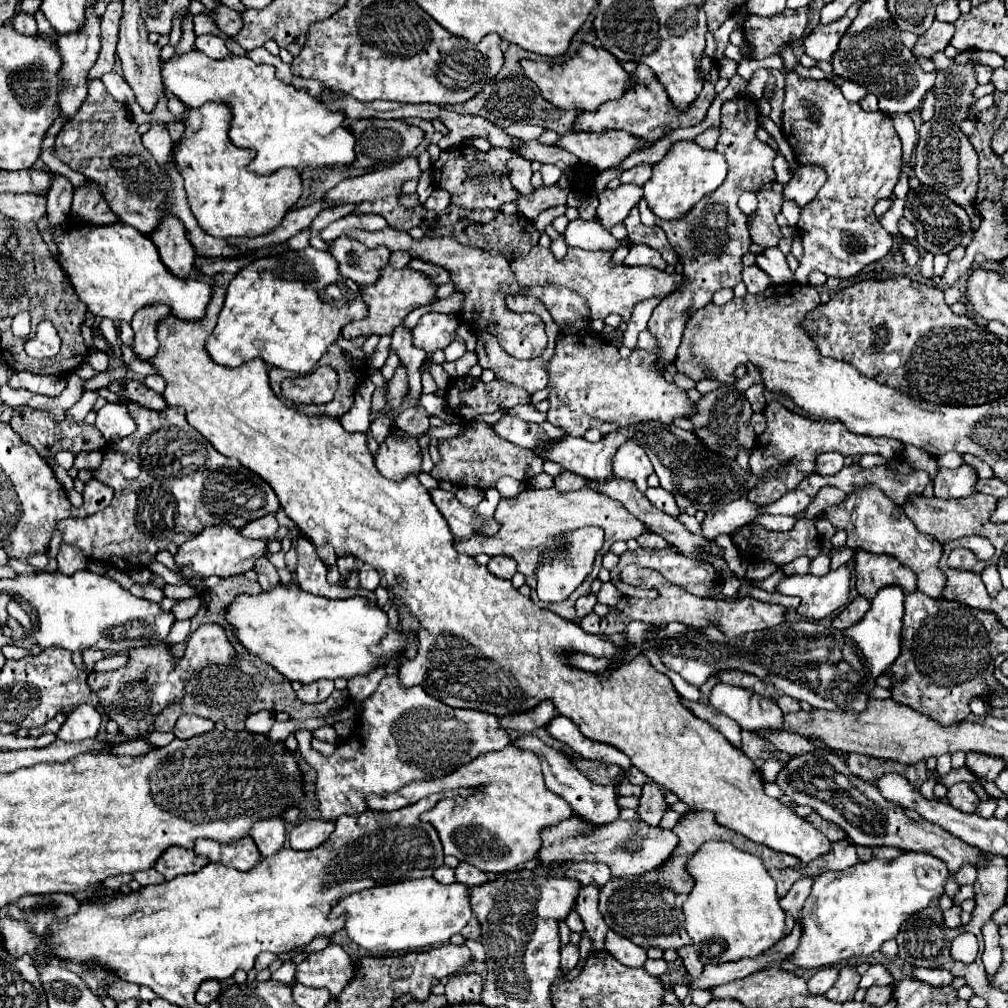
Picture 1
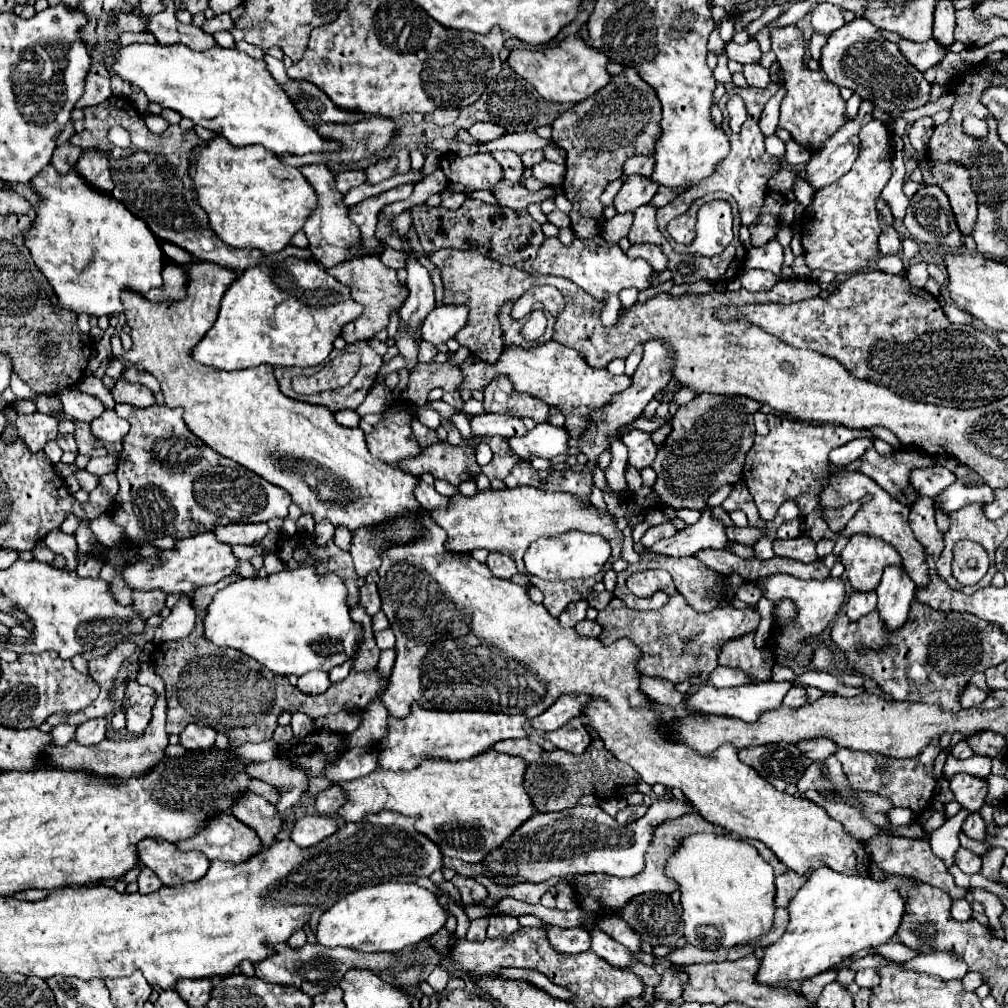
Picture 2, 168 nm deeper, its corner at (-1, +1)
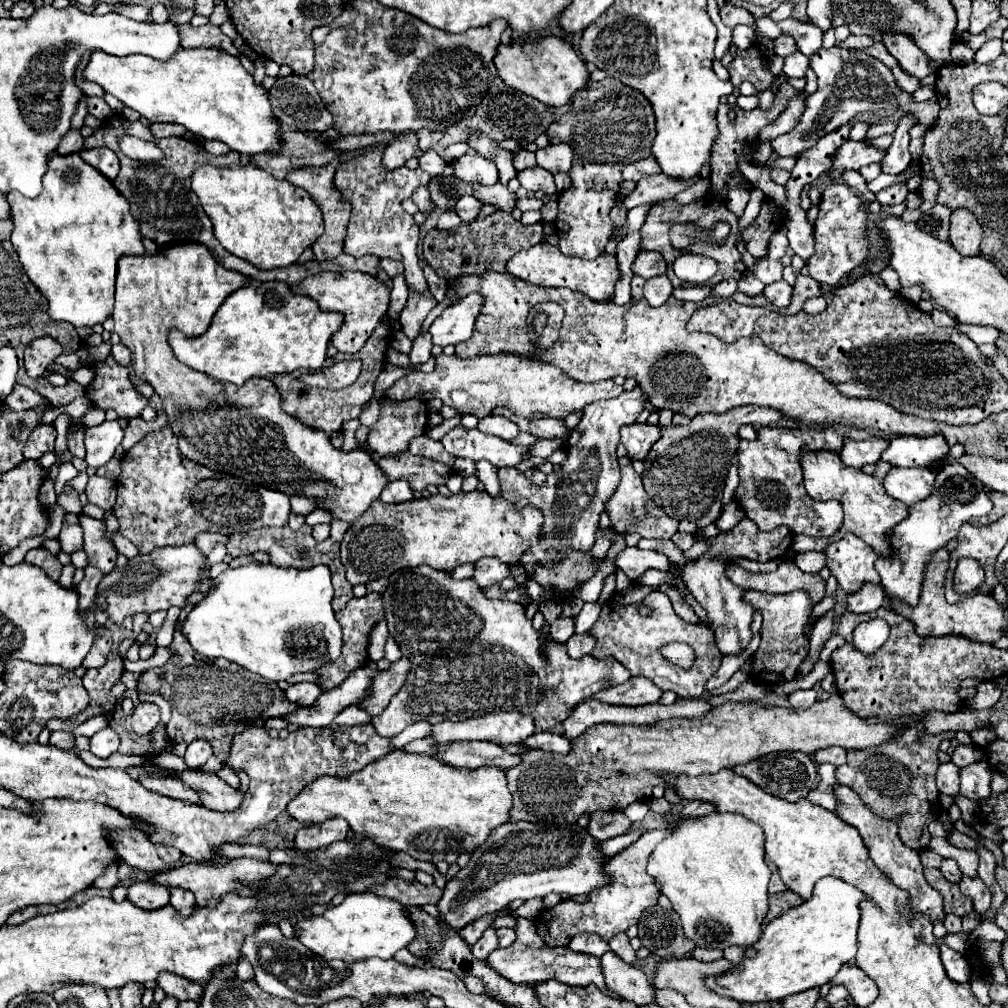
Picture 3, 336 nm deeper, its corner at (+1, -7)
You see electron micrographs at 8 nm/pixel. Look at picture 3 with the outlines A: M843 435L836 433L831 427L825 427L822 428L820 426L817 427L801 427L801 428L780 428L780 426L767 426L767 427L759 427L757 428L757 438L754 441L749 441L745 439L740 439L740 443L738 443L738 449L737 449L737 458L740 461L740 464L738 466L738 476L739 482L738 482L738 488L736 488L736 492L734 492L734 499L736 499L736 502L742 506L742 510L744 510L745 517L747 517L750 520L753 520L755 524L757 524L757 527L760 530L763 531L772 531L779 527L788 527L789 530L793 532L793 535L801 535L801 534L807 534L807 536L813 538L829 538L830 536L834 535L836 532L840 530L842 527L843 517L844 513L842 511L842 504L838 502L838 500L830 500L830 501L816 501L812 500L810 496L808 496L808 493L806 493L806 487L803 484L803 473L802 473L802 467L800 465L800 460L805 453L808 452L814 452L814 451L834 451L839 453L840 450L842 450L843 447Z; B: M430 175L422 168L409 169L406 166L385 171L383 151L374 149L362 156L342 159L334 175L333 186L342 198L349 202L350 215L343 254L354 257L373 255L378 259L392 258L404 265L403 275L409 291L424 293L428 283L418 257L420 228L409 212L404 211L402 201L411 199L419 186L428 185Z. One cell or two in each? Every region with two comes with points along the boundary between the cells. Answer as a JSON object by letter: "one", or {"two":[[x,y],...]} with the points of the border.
{"A":"one","B":"one"}

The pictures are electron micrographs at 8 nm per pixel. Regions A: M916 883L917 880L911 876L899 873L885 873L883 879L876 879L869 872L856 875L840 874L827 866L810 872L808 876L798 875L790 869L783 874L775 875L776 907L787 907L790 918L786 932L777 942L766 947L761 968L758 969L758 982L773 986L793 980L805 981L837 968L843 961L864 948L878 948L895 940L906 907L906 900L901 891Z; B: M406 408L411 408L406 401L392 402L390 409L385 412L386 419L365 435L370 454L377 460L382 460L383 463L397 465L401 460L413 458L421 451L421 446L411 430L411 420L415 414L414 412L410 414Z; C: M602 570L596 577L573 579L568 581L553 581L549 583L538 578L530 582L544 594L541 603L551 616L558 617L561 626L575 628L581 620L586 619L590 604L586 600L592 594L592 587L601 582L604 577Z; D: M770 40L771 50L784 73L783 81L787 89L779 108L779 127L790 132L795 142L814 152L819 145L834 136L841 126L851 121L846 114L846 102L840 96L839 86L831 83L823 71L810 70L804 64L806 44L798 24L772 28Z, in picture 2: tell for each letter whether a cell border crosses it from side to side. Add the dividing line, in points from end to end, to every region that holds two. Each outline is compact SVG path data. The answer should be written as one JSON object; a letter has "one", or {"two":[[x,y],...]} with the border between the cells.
{"A":{"two":[[807,876],[804,883],[791,898],[787,907]]},"B":"one","C":{"two":[[585,599],[571,602],[558,617]]},"D":"one"}

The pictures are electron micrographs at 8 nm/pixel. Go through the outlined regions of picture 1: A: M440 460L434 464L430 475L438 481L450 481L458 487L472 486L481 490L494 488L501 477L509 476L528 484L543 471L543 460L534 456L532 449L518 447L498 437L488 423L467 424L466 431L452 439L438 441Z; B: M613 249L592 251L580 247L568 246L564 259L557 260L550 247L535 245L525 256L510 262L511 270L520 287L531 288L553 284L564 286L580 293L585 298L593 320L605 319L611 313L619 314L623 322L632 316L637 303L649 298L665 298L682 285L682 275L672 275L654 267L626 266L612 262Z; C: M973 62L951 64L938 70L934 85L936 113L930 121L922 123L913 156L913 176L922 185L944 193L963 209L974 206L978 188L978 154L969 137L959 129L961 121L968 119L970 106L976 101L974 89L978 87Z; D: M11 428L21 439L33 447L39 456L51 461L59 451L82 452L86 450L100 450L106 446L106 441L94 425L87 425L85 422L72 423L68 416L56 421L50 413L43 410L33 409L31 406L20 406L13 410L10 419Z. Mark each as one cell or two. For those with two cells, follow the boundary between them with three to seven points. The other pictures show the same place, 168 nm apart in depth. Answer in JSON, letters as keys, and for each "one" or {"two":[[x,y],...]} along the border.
{"A":"one","B":"one","C":"one","D":"one"}

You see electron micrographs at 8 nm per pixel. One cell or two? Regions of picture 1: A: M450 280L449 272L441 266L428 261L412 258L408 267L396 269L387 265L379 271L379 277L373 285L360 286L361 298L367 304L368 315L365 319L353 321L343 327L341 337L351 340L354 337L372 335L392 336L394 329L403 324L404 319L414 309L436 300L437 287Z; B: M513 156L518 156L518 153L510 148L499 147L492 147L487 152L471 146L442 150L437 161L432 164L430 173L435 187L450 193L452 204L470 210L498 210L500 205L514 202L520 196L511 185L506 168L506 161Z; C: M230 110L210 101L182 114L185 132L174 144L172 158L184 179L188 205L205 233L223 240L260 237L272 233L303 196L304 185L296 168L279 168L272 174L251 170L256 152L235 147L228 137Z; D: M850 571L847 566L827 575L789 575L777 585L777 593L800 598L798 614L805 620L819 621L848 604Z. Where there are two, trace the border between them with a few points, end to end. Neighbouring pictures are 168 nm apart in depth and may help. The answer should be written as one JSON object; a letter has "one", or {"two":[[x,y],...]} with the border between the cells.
{"A":{"two":[[408,266],[422,272],[437,286]]},"B":"one","C":"one","D":"one"}

